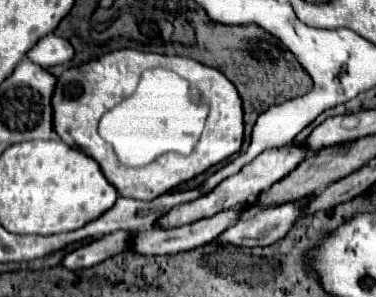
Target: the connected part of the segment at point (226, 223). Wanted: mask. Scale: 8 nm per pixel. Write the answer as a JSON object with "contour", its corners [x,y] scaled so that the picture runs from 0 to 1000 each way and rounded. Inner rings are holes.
{"contour":[[[646,680],[646,694],[625,694],[625,707],[598,707],[572,721],[572,734],[535,734],[529,747],[449,768],[449,774],[380,774],[354,808],[354,848],[370,855],[471,855],[487,842],[508,842],[572,808],[582,788],[609,774],[678,680]]]}

